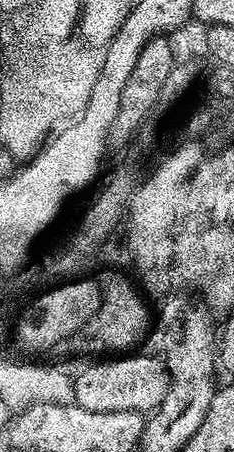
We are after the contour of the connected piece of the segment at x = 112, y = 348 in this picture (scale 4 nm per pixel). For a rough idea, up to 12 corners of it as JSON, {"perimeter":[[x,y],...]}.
{"perimeter":[[121,271],[96,276],[99,309],[68,339],[77,355],[132,352],[151,331]]}

